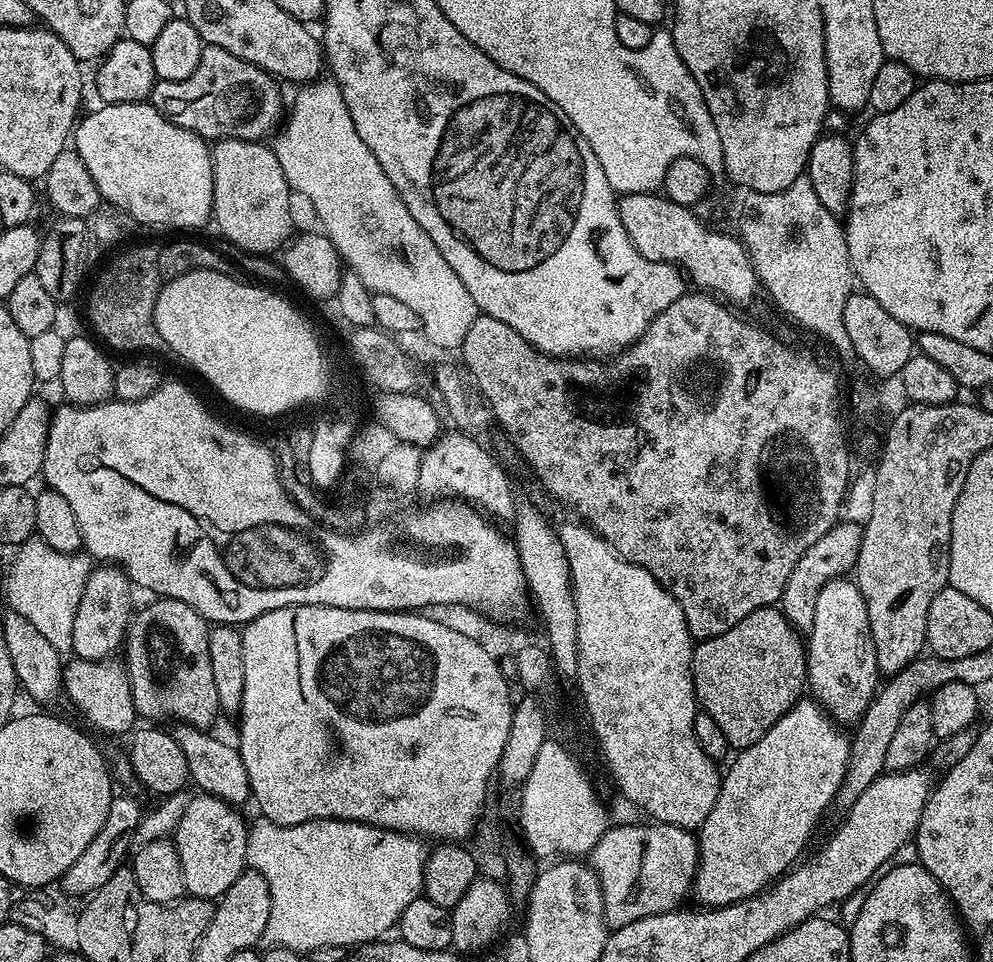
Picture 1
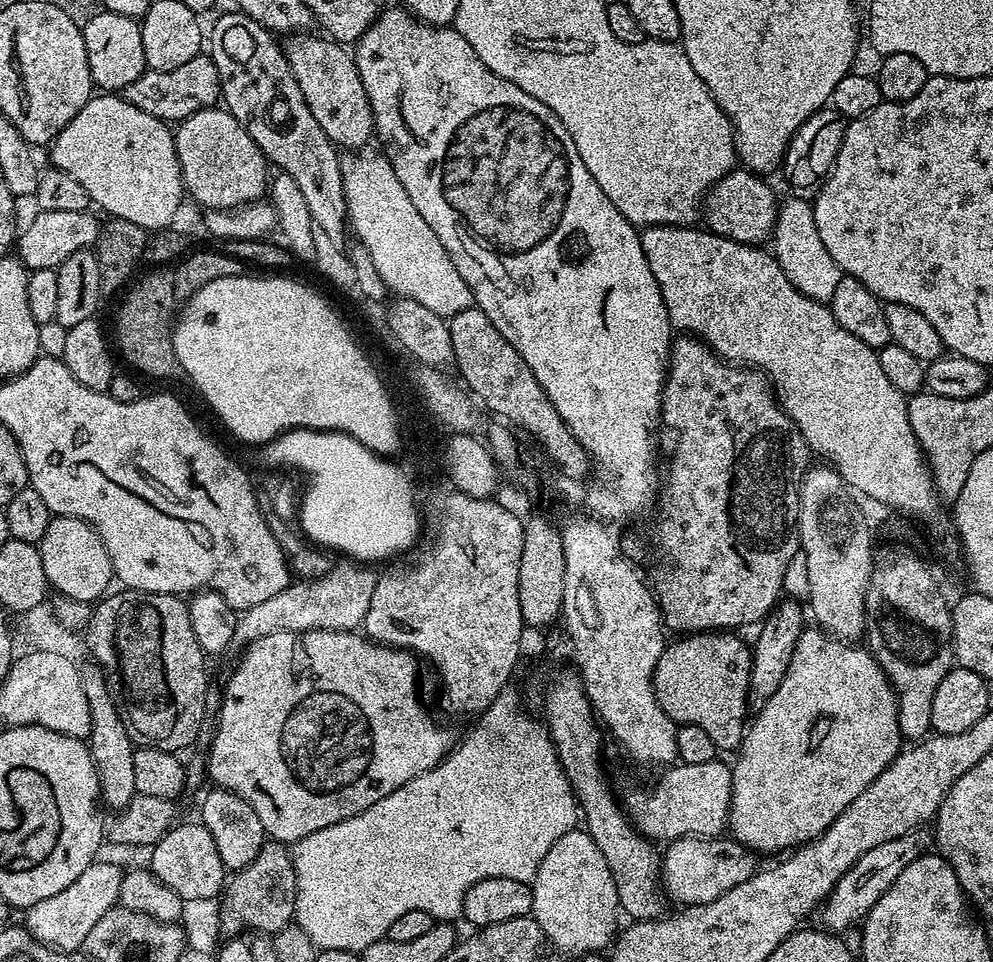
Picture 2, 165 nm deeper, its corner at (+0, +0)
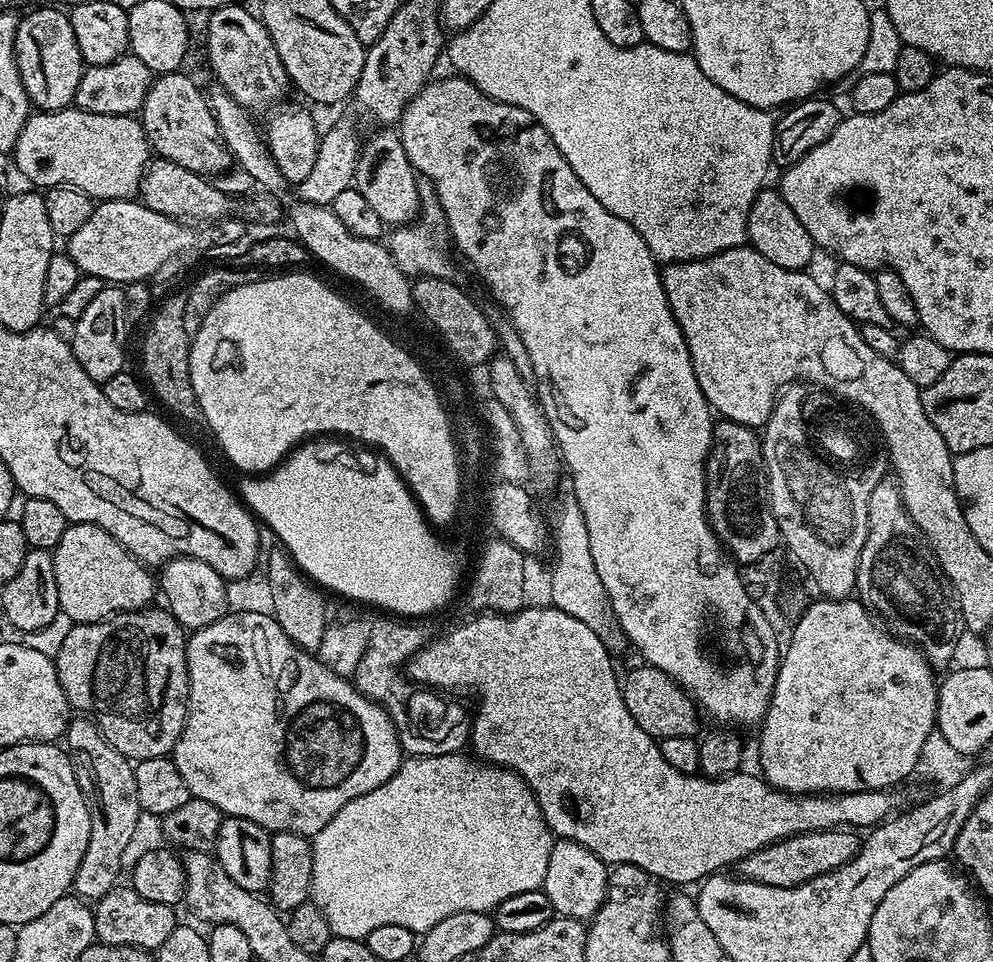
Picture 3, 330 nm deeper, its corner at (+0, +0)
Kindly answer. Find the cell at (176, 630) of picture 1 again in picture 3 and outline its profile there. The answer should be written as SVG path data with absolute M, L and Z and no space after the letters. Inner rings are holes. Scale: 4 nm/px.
M149 606L134 612L118 612L106 620L90 622L89 624L72 624L69 627L69 632L60 640L60 649L54 652L58 682L62 682L62 690L66 694L69 705L75 711L76 708L80 711L77 713L87 714L94 718L96 723L100 725L100 732L106 738L106 742L110 742L110 746L114 746L114 750L118 750L118 754L122 754L126 759L133 762L169 755L175 748L188 717L188 659L186 658L188 645L186 632L180 627L180 623L174 619L171 612L163 607L160 607L161 609L156 607Z

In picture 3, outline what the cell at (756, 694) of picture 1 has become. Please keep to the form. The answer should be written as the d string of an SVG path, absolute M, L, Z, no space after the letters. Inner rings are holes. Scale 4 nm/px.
M639 666L628 677L623 677L622 691L624 701L626 702L626 710L630 710L630 718L634 718L634 722L638 722L638 726L642 726L642 730L646 730L646 734L650 734L653 740L659 742L666 738L678 738L679 736L696 736L701 717L698 715L698 705L676 681L671 680L669 676L662 670L651 666Z

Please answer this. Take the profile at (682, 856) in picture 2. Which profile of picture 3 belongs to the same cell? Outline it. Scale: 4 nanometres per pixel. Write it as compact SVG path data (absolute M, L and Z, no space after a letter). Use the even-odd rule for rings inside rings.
M830 828L827 832L803 832L797 836L787 836L785 840L750 854L740 861L738 872L745 880L765 883L766 886L797 887L845 866L859 853L861 843L861 837L855 831L844 828Z

